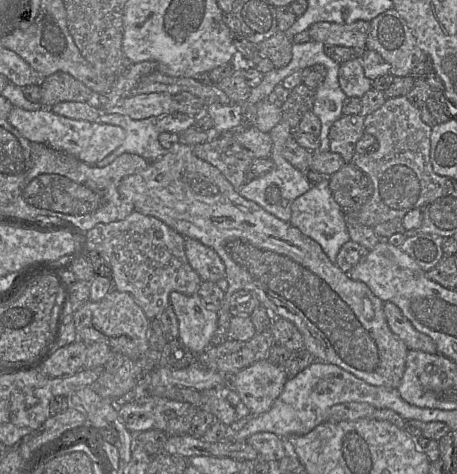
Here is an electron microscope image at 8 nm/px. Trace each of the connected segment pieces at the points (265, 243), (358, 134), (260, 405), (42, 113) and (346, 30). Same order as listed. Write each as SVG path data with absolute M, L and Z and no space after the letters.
M181 142L174 145L160 159L150 162L149 166L145 170L124 177L118 186L118 191L121 198L125 202L129 202L133 205L135 211L147 216L155 217L183 237L195 239L205 246L212 248L223 261L226 268L225 278L228 282L228 290L225 292L225 298L221 309L217 311L218 325L212 338L211 346L219 345L229 339L231 314L229 313L228 309L230 296L239 290L249 290L253 291L257 295L260 305L264 306L270 312L273 318L284 318L292 322L298 328L303 337L304 348L315 357L315 360L339 366L340 368L354 374L356 377L371 385L383 386L392 389L398 388L405 371L406 358L409 348L389 328L383 310L384 302L375 296L364 282L352 280L348 274L343 272L336 265L336 263L332 263L328 256L324 253L322 247L313 239L304 235L299 229L292 226L289 222L282 221L281 219L264 210L258 204L240 196L231 183L229 183L229 181L216 167L194 155L192 146Z
M360 114L342 115L329 131L330 152L341 155L345 163L352 163L356 144L364 134L364 117Z
M259 360L230 376L229 385L250 410L250 415L267 412L288 380L283 366Z
M14 106L9 123L30 142L38 142L69 154L89 165L95 165L117 149L125 140L125 130L117 125L77 120L58 115L50 108L25 110Z
M357 20L349 24L317 22L310 26L308 33L313 41L324 45L341 45L358 51L366 49L370 22Z

